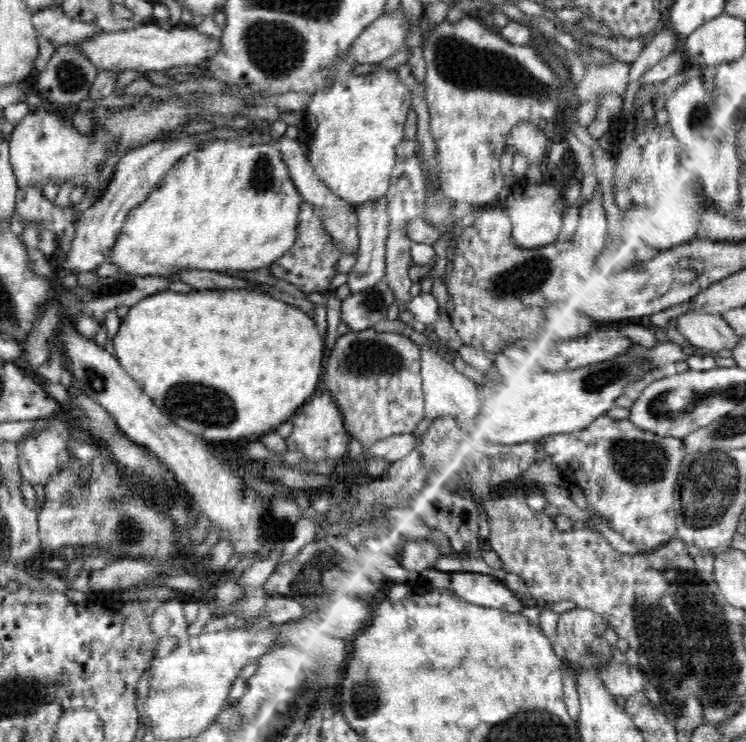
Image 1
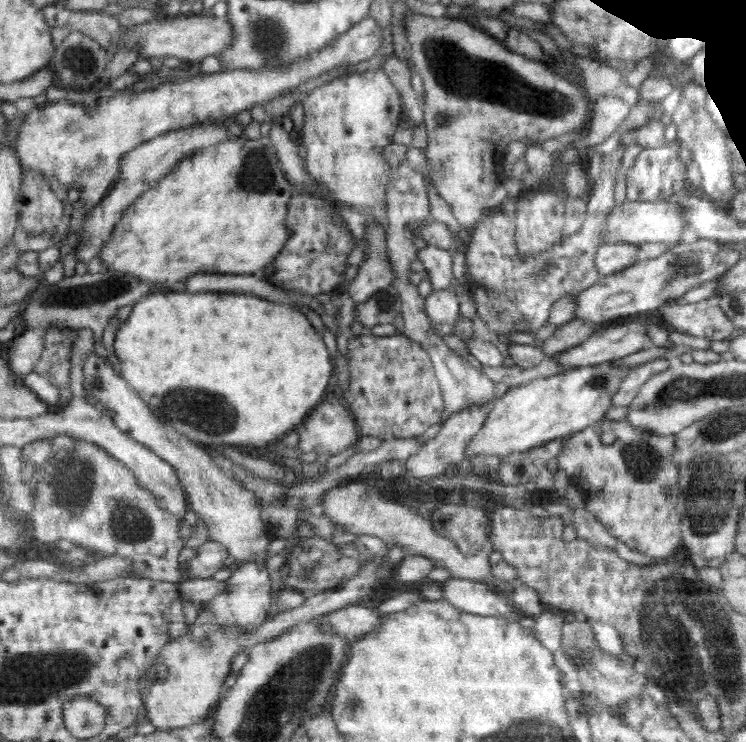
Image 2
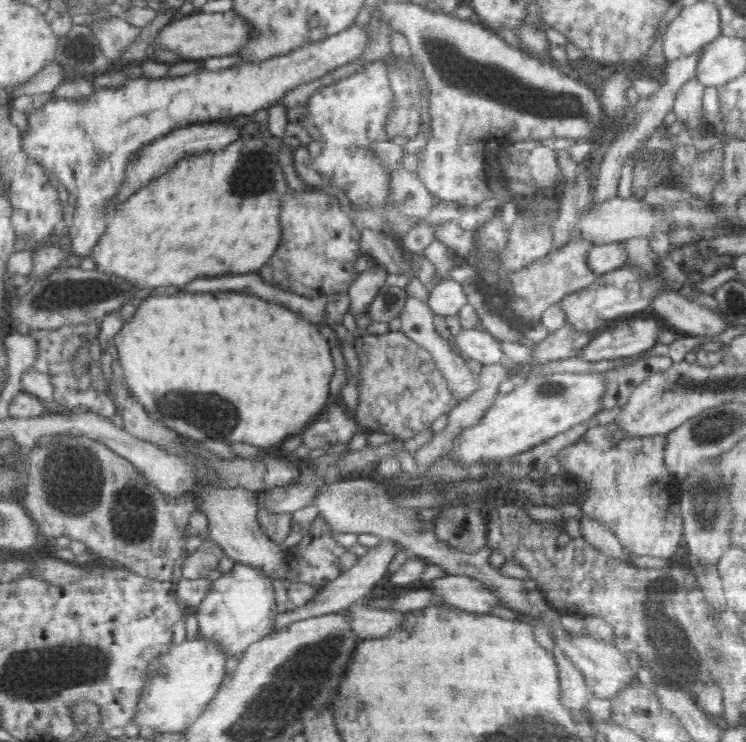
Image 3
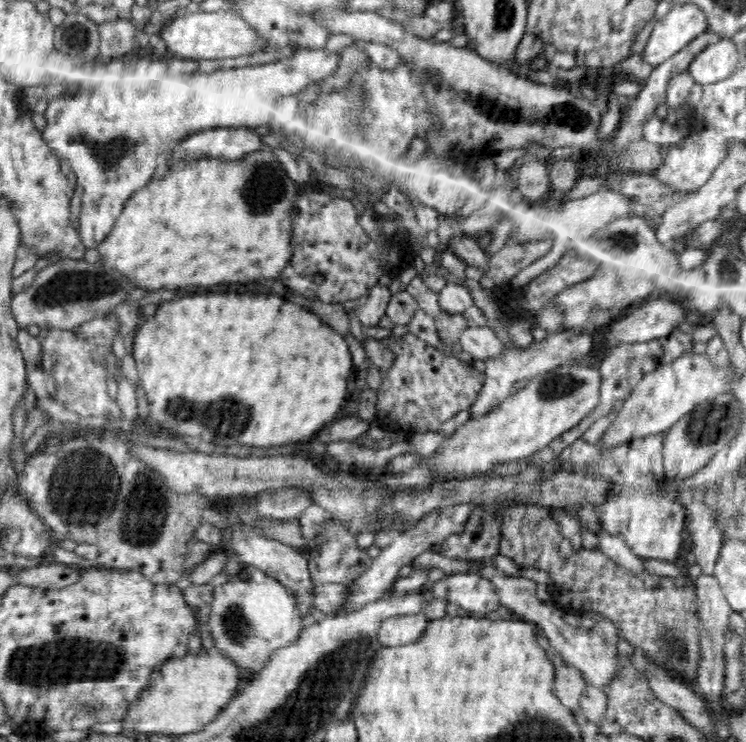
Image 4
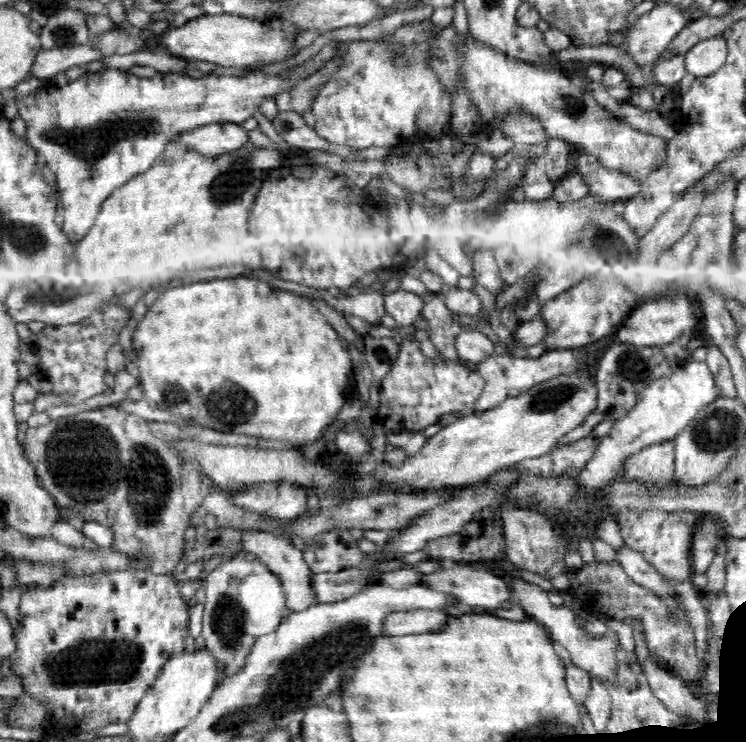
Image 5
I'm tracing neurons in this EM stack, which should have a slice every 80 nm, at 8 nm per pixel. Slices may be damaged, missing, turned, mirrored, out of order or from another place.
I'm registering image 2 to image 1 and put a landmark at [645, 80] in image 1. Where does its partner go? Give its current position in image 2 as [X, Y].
[651, 97]

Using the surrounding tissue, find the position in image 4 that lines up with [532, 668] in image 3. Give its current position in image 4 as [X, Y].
[533, 671]

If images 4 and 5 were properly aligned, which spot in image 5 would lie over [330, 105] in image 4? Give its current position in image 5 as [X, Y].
[329, 100]

